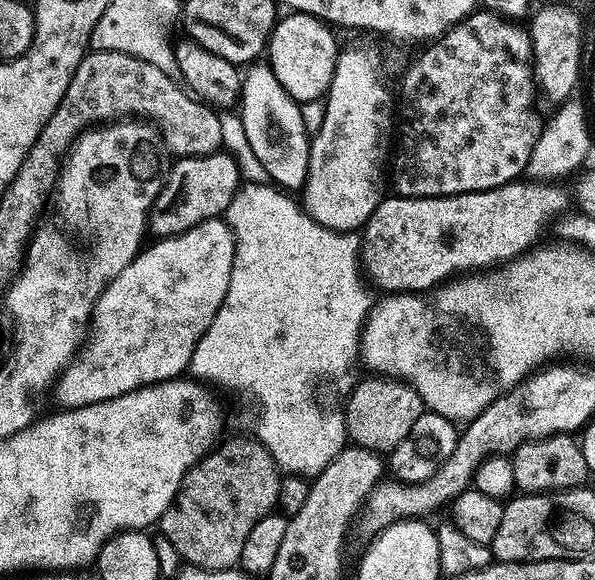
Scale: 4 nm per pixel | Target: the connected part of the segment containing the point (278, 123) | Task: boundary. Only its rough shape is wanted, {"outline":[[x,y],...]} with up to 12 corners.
{"outline":[[269,65],[242,81],[242,131],[265,178],[306,186],[311,136]]}

